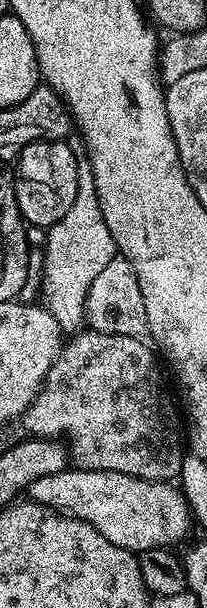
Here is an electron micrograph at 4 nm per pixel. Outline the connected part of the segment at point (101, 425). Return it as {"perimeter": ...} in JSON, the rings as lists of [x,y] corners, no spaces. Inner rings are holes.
{"perimeter":[[[81,331],[64,342],[61,353],[53,360],[53,366],[47,371],[45,382],[41,384],[41,390],[35,395],[35,399],[28,405],[19,418],[19,425],[31,437],[51,437],[60,439],[67,446],[68,456],[72,464],[78,469],[87,471],[119,471],[123,475],[135,475],[139,479],[148,481],[172,482],[181,472],[181,458],[183,456],[183,429],[177,426],[177,409],[161,382],[161,373],[157,370],[157,361],[153,358],[154,350],[144,345],[141,337],[131,335],[107,335],[92,331]]]}

